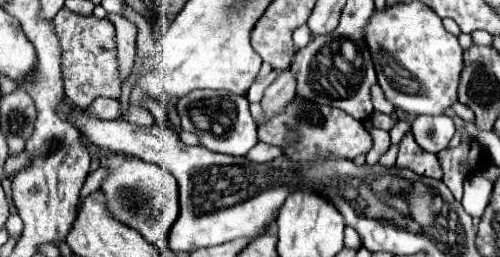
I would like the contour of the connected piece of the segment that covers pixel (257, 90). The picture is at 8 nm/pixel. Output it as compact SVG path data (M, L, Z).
M271 71L263 81L257 81L257 83L253 83L251 85L251 89L247 91L247 99L249 99L249 103L259 103L261 101L261 97L263 97L263 91L275 81L275 77L277 77L277 73L275 71Z

